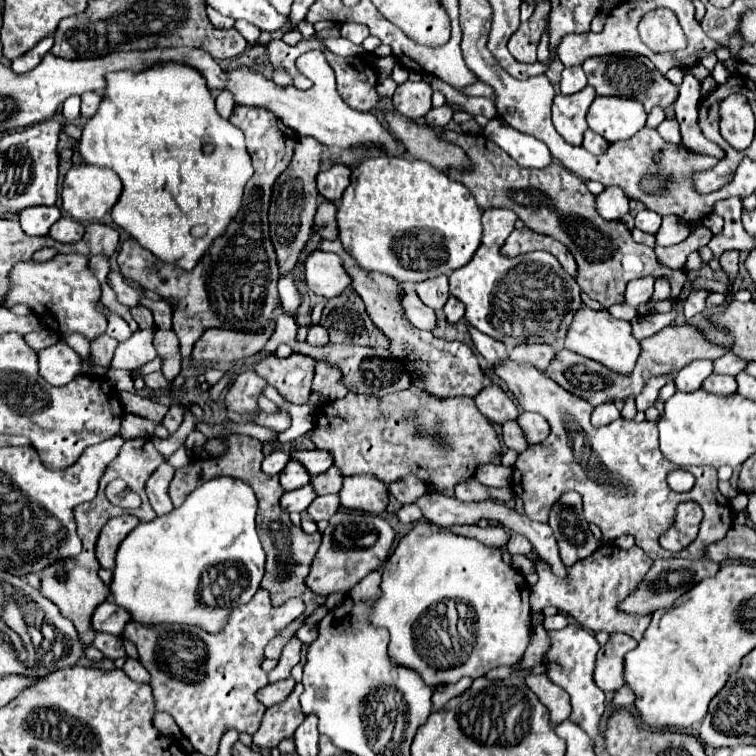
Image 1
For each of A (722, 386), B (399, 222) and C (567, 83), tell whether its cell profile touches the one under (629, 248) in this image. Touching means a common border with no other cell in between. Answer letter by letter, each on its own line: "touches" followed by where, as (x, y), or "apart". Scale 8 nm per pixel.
A: apart
B: touches (466, 188)
C: apart

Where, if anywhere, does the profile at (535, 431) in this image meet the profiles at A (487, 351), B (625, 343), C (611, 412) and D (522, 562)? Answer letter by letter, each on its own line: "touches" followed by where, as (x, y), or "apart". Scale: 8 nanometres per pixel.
A: apart
B: apart
C: apart
D: apart

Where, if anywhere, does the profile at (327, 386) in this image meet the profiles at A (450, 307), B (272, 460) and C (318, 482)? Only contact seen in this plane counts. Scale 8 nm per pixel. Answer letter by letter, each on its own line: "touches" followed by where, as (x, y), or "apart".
A: apart
B: apart
C: apart

